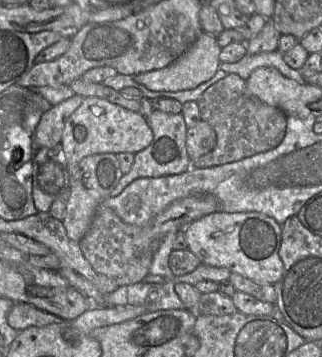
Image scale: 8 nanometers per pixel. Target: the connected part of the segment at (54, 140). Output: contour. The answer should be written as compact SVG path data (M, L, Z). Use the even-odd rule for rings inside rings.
M75 94L71 98L51 106L41 115L36 128L36 144L39 148L52 148L61 144L64 126L71 114L81 105L84 97Z

